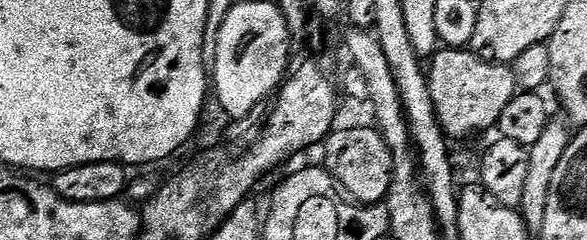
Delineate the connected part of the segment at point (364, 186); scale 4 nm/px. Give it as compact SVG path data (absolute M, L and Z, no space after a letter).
M376 128L359 131L334 129L323 142L325 149L324 168L333 180L354 202L375 205L384 202L389 195L393 178L393 156Z

